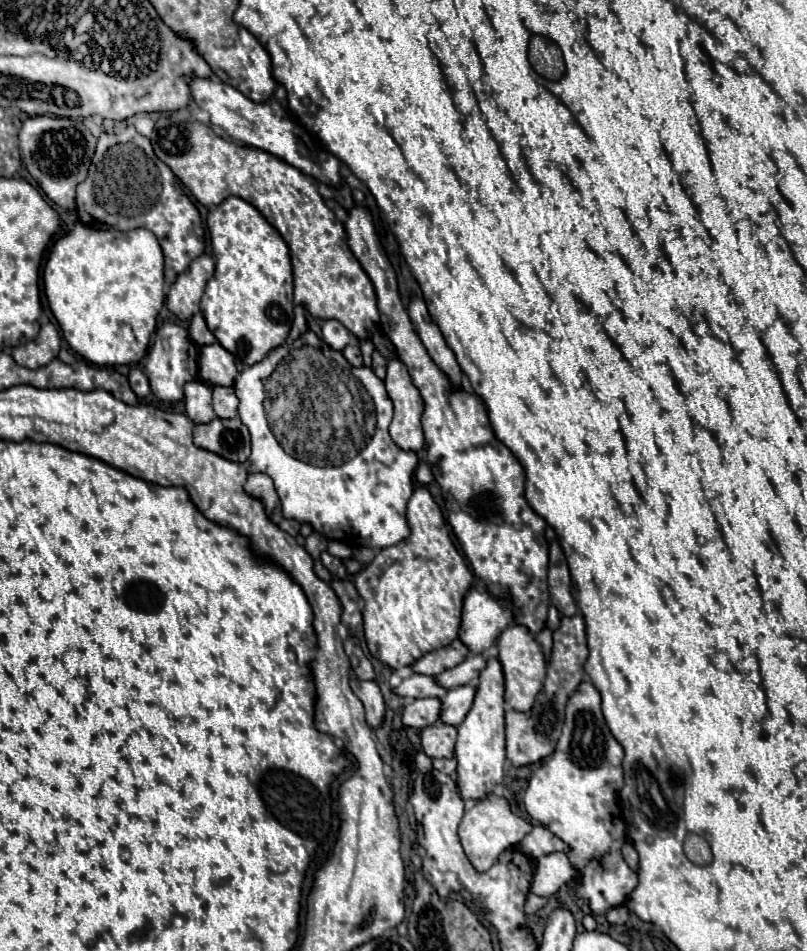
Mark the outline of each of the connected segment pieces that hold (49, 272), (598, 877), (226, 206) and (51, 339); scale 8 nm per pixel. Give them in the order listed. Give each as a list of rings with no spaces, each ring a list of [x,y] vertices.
[[[74,222],[72,230],[54,242],[42,278],[66,342],[88,362],[108,366],[138,364],[146,354],[156,316],[165,304],[162,272],[162,250],[150,230],[94,230]]]
[[[582,682],[576,694],[568,700],[566,708],[566,722],[562,736],[556,744],[556,750],[550,758],[546,758],[530,776],[526,794],[524,794],[524,808],[526,812],[554,832],[568,848],[568,858],[572,868],[576,870],[576,878],[572,880],[572,888],[578,898],[588,902],[588,908],[594,916],[604,916],[610,908],[622,906],[630,892],[638,884],[636,872],[632,872],[622,856],[622,844],[626,842],[626,824],[622,820],[622,810],[618,806],[618,790],[624,786],[624,772],[622,772],[622,746],[610,734],[606,720],[600,710],[600,694],[590,682]]]
[[[230,196],[208,214],[216,272],[206,284],[200,308],[210,332],[236,362],[252,366],[282,346],[294,320],[292,264],[288,246],[246,200]]]
[[[47,323],[40,328],[38,336],[28,342],[28,346],[12,348],[12,358],[26,366],[26,368],[42,368],[52,362],[60,352],[60,334],[52,323]]]

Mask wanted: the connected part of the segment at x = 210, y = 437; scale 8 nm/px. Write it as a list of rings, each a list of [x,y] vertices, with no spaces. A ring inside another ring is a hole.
[[[214,418],[208,424],[198,424],[194,444],[232,462],[246,462],[250,456],[250,432],[240,418]]]

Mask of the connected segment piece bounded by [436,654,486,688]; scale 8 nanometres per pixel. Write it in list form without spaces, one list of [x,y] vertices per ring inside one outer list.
[[[470,654],[464,662],[454,666],[452,670],[444,670],[442,674],[436,676],[436,682],[444,688],[454,688],[454,686],[464,686],[470,682],[476,682],[480,672],[486,668],[486,660],[480,654]]]

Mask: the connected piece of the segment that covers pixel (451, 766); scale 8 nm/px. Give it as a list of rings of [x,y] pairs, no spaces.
[[[436,758],[434,768],[444,774],[452,774],[456,770],[456,758]]]

